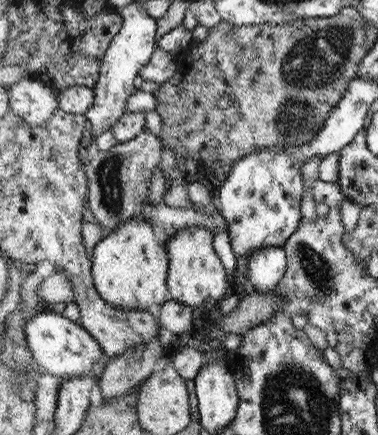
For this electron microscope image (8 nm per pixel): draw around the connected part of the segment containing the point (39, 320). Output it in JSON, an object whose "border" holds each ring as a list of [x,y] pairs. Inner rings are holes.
{"border":[[[42,308],[41,311],[26,322],[26,340],[34,354],[35,363],[42,372],[50,372],[63,378],[92,375],[98,377],[96,367],[100,365],[102,357],[107,355],[105,349],[96,336],[76,320],[68,319],[63,314]]]}

